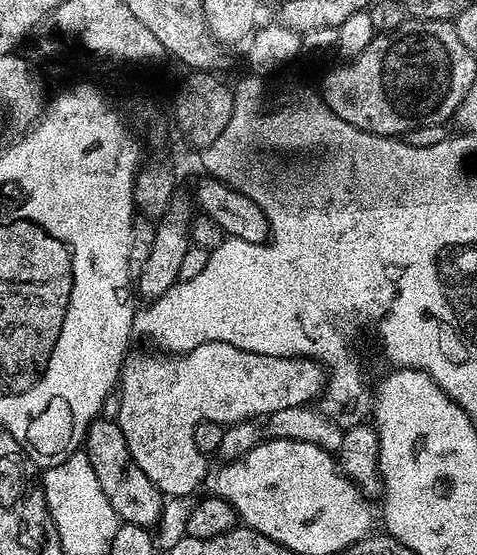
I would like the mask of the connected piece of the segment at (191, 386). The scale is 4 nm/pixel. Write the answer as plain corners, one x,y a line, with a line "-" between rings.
222,341
199,345
185,355
175,357
178,357
175,361
156,363
150,357
131,360
120,377
120,400
116,410
116,420
126,437
130,456
152,484
170,499
190,497
206,481
208,457
199,451
194,442
194,428
201,421
233,423
265,419
284,407
309,406
328,385
327,370
317,360
259,355
237,349
234,345
225,345

